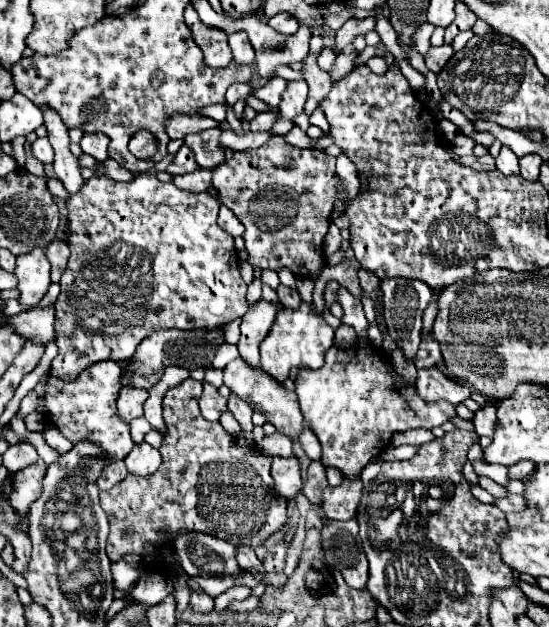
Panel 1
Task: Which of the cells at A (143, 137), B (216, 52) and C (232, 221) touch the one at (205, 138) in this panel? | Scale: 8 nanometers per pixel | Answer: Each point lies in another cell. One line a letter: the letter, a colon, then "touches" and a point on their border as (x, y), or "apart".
A: apart
B: apart
C: apart

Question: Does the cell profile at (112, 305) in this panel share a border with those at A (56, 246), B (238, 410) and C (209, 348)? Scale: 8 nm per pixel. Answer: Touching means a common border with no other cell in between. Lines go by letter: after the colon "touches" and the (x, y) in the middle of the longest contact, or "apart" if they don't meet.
A: touches (66, 264)
B: apart
C: touches (165, 329)

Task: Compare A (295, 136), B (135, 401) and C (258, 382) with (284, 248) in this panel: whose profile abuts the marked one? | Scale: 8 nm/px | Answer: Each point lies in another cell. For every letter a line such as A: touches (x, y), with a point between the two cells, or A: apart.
A: touches (295, 145)
B: apart
C: apart

